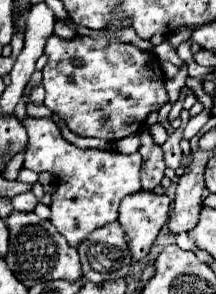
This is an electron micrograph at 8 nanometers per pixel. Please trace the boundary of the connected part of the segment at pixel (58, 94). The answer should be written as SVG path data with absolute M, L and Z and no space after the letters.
M50 36L44 54L48 56L48 64L42 70L42 86L46 88L44 104L62 116L74 134L116 142L136 134L144 126L150 108L160 108L168 102L164 72L158 60L132 44L92 40L86 36L70 40Z

